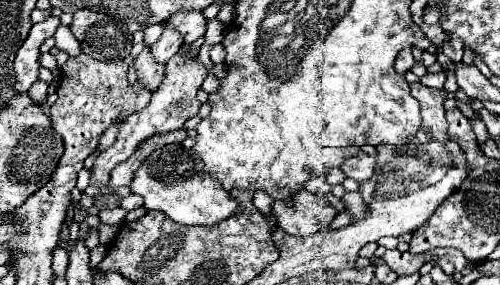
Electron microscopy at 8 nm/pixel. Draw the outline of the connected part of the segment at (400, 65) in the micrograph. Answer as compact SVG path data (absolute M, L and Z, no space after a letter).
M403 49L399 55L397 55L397 61L395 61L395 71L397 73L407 73L413 65L413 55L411 55L411 49Z

